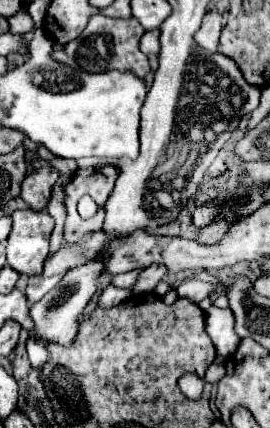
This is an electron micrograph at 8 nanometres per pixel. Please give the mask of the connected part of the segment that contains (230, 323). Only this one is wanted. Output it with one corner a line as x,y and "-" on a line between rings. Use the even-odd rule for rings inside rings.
212,305
206,312
206,334
216,346
218,356
228,358
238,348
240,338
234,332
234,318
230,308
221,309

